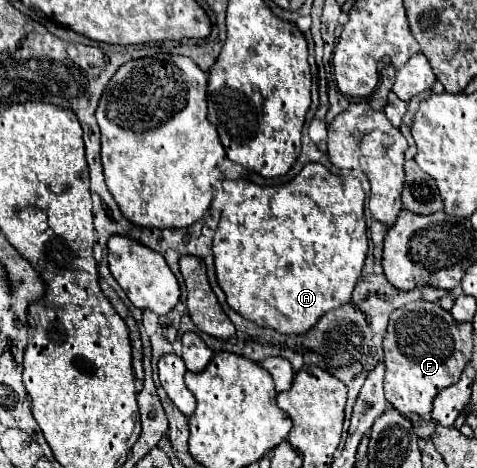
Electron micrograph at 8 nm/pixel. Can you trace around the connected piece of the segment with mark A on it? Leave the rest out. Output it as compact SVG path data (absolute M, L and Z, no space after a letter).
M306 164L290 182L280 186L258 186L254 182L238 180L236 186L230 188L218 228L212 238L212 252L214 252L214 264L216 264L216 278L220 288L226 294L228 306L238 312L240 316L252 320L258 326L268 326L282 334L302 334L308 332L322 314L346 304L350 300L350 294L360 278L360 270L364 266L364 258L368 252L368 236L366 236L366 222L364 222L364 188L356 176L334 176L330 174L322 164Z

